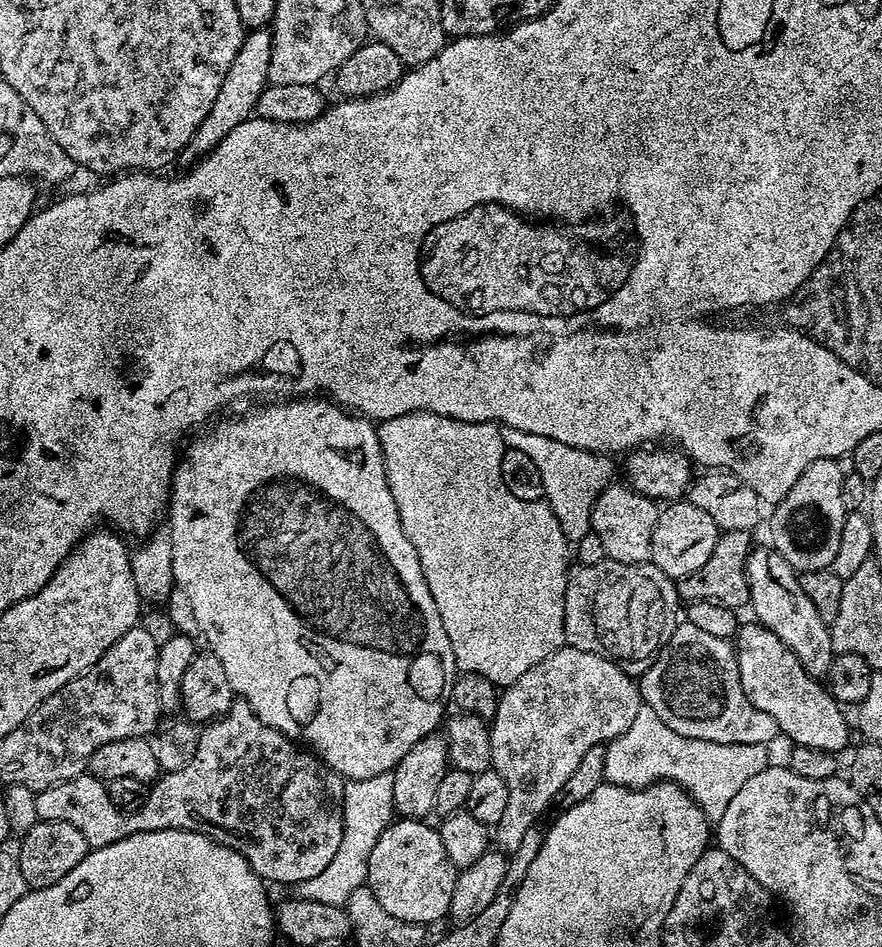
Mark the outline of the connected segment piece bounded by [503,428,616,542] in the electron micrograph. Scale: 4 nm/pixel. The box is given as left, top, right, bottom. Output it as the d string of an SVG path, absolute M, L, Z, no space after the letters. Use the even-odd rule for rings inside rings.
M504 428L505 445L514 450L522 450L534 466L538 466L538 474L542 474L542 486L544 487L544 500L554 510L554 518L558 518L558 526L562 526L562 534L570 542L580 541L586 538L586 534L592 531L592 507L602 490L606 490L614 482L612 476L616 468L612 465L613 457L608 454L587 452L574 446L566 446L566 442L554 442L554 438L546 438L542 434L526 434L526 430L514 430Z

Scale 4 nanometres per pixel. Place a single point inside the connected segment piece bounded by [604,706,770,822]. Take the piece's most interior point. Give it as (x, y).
(648, 752)

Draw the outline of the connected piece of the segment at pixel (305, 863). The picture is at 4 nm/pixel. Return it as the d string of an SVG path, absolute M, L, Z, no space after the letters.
M237 699L219 720L203 725L199 733L198 750L194 758L190 758L182 770L163 773L151 785L148 801L142 810L134 814L120 812L118 806L110 802L105 781L85 774L39 789L36 792L36 819L70 822L70 826L78 826L89 849L110 846L139 832L177 828L201 832L222 846L241 852L246 862L265 882L273 880L276 884L295 886L322 874L322 870L330 866L330 858L334 858L342 842L344 777L331 770L326 771L311 751L297 746L278 730L262 723L245 700Z

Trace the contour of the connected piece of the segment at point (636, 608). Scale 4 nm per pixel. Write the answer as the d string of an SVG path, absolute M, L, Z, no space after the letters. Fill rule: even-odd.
M606 558L597 564L577 563L569 567L564 599L565 645L613 660L633 678L643 676L666 640L664 623L667 622L668 616L664 613L664 596L660 593L660 583L665 583L665 580L664 572L650 562L623 564Z

